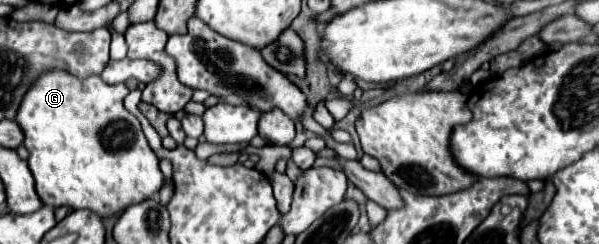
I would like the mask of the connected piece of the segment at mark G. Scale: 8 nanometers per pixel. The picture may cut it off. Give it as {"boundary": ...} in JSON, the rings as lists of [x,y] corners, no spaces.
{"boundary":[[[46,72],[40,76],[30,92],[24,96],[16,122],[24,130],[24,146],[30,152],[28,164],[36,180],[36,192],[42,204],[60,208],[68,206],[72,210],[88,208],[100,218],[122,214],[128,206],[144,202],[158,194],[164,184],[164,176],[158,168],[158,158],[146,142],[140,122],[130,114],[122,100],[130,90],[124,84],[104,84],[100,76],[90,76],[78,80],[68,76],[68,72]]]}

